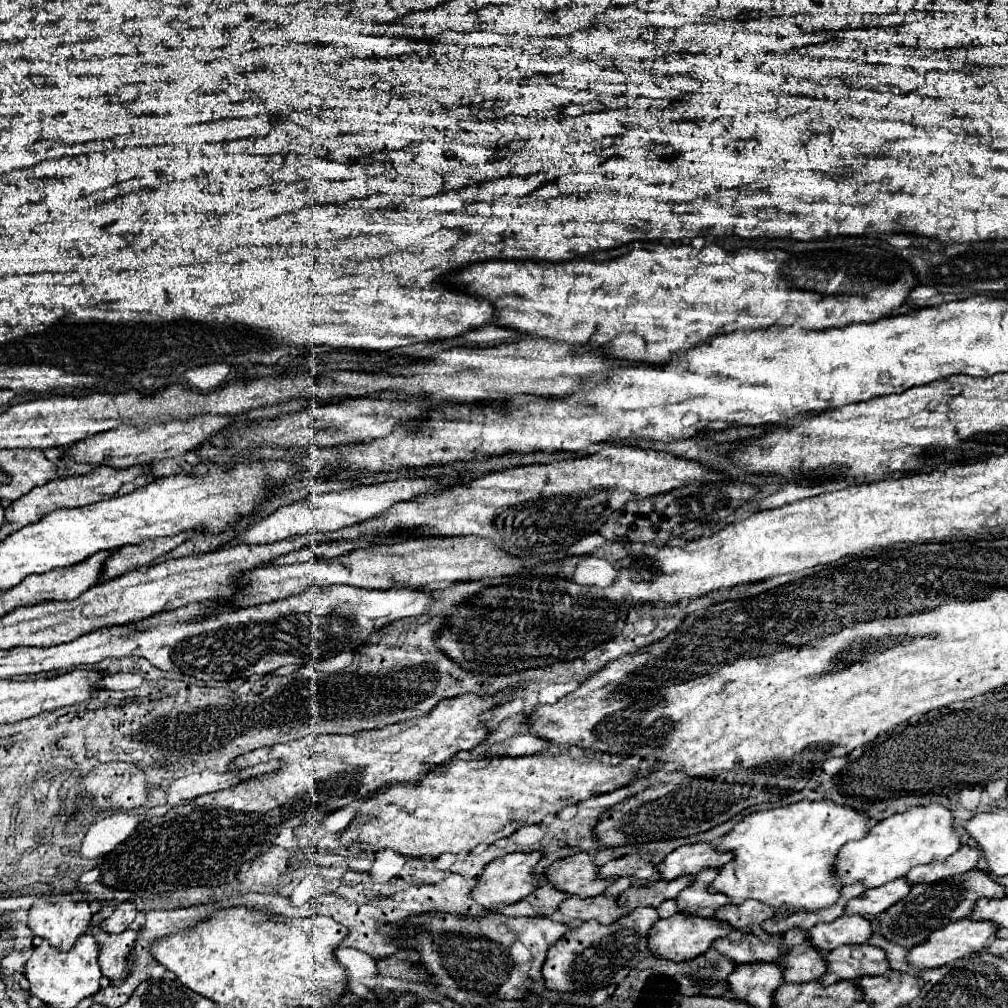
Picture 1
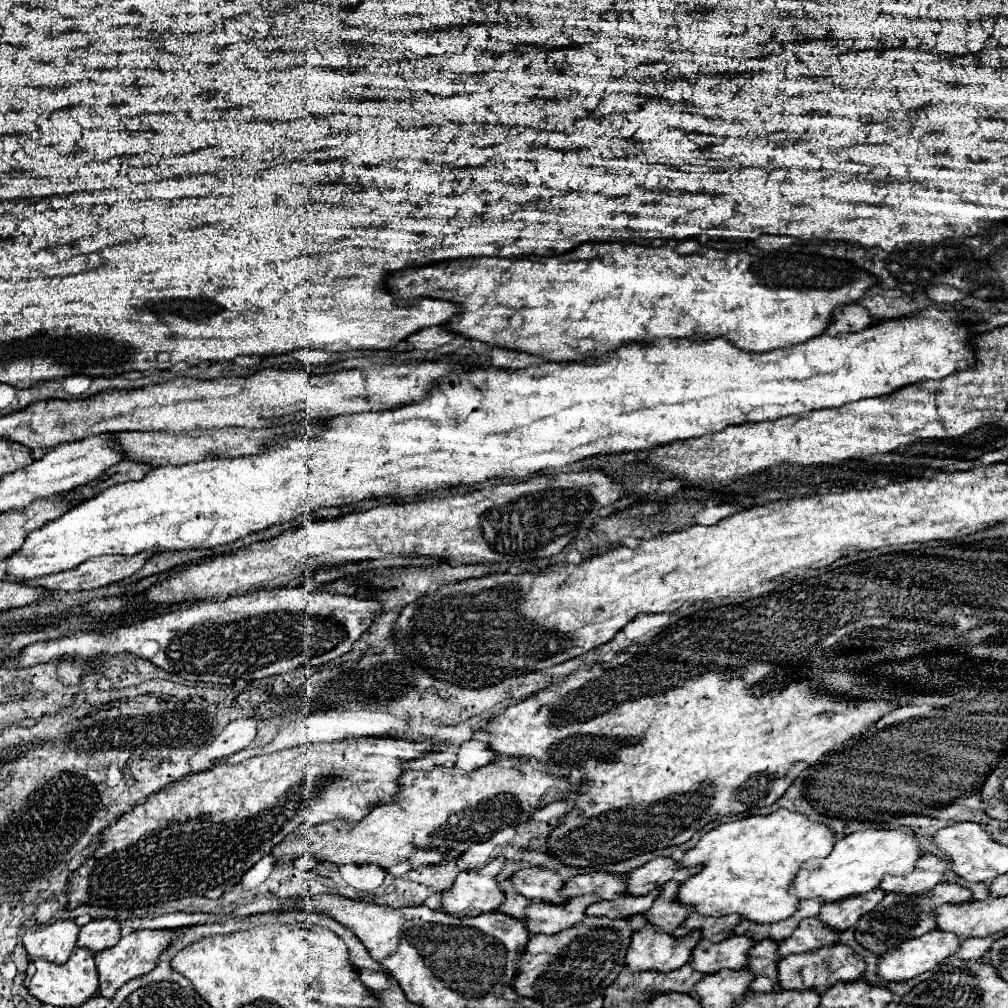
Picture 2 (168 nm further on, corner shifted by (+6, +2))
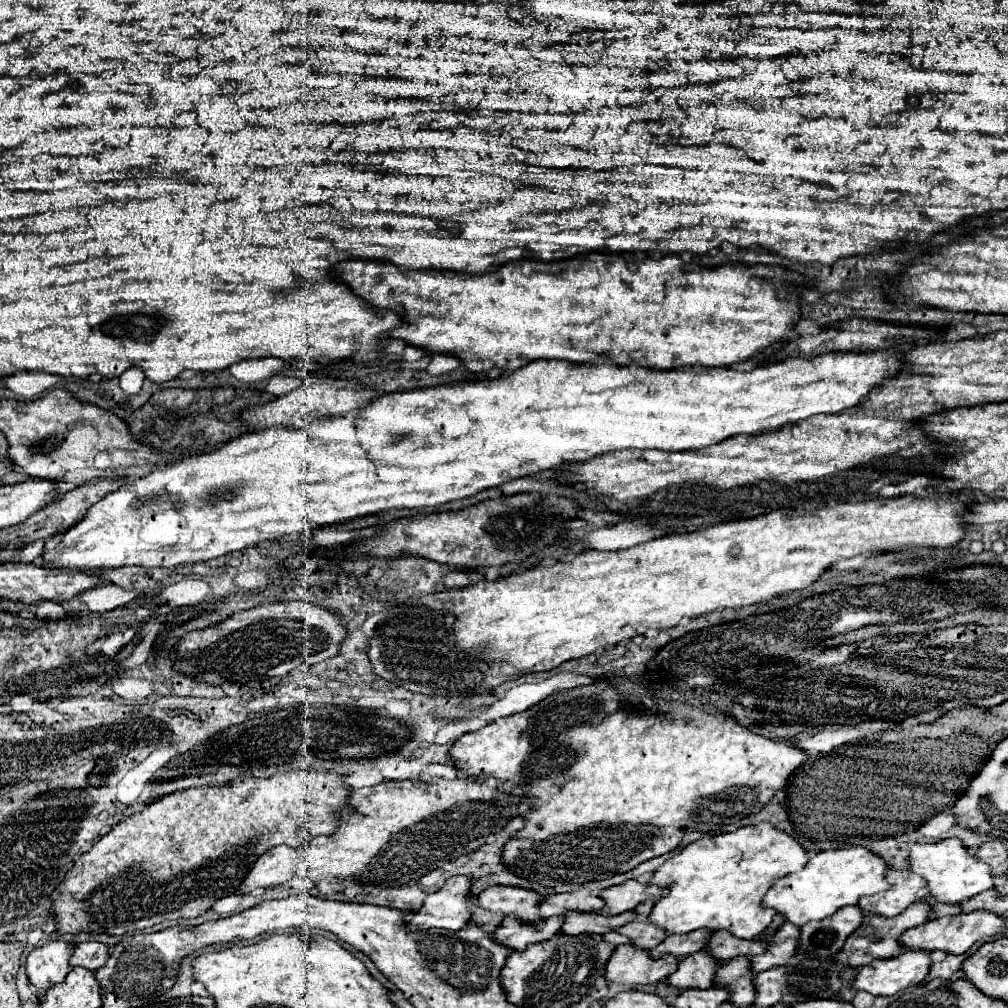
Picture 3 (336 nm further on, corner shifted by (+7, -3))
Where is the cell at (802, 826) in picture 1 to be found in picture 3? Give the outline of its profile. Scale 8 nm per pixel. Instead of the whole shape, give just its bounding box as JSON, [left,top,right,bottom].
[649,821,809,939]

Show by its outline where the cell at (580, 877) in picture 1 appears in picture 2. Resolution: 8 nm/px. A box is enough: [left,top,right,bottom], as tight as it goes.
[510,868,566,904]

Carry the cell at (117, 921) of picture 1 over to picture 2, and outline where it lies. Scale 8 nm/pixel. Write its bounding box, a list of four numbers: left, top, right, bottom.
[78,918,120,954]

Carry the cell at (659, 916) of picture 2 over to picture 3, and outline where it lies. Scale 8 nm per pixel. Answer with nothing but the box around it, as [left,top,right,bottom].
[617,901,667,951]

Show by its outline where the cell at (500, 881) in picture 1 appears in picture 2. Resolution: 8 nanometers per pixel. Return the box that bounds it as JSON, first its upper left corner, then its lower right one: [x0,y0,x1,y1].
[440,858,504,916]

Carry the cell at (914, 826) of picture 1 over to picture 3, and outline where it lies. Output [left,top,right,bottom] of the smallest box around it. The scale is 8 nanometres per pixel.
[763,845,891,927]

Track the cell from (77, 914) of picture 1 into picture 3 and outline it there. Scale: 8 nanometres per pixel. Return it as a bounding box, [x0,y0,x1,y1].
[25,939,73,991]

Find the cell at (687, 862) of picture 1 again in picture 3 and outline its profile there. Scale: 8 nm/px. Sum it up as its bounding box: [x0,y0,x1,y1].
[599,879,667,915]

